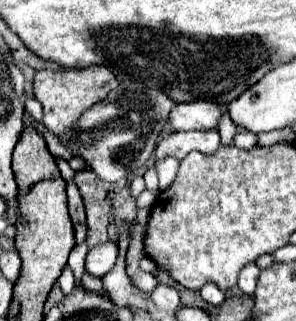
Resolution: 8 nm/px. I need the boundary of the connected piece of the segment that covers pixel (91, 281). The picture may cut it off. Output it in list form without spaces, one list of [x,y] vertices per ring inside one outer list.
[[[85,272],[83,274],[82,280],[82,284],[87,290],[97,292],[101,296],[111,300],[108,292],[103,287],[101,278],[94,277],[93,275],[90,275],[89,273]]]

